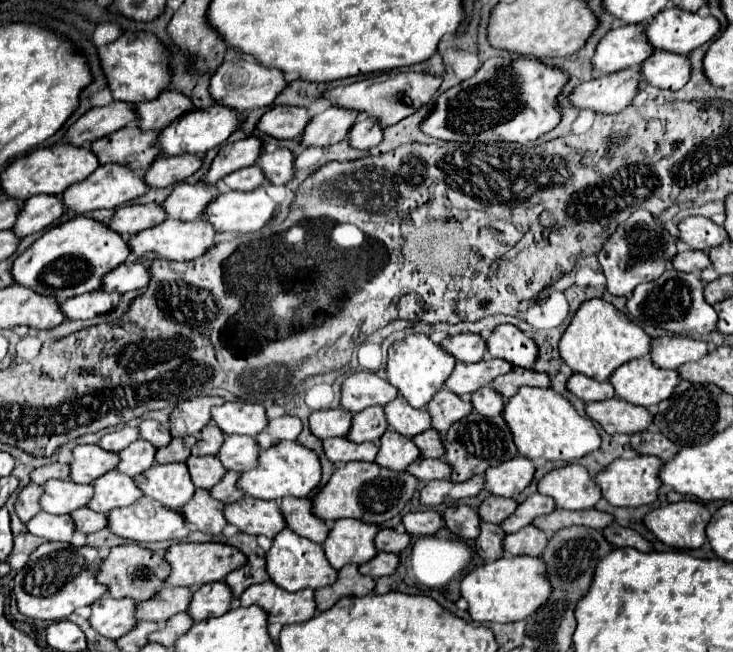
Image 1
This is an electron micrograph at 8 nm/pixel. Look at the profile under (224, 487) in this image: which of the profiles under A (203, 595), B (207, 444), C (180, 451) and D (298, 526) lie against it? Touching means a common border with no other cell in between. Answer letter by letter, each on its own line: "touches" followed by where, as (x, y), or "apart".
A: apart
B: apart
C: apart
D: apart

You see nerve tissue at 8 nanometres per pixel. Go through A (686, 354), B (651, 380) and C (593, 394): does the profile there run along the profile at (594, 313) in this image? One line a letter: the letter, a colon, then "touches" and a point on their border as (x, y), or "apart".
A: touches (650, 346)
B: touches (625, 363)
C: touches (590, 377)

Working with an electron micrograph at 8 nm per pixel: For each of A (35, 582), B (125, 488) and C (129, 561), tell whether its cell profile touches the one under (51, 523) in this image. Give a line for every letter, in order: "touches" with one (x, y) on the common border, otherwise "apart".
A: touches (57, 541)
B: apart
C: apart

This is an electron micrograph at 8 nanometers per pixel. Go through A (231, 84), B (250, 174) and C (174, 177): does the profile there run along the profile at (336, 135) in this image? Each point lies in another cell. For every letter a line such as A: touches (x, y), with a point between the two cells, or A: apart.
A: apart
B: apart
C: apart

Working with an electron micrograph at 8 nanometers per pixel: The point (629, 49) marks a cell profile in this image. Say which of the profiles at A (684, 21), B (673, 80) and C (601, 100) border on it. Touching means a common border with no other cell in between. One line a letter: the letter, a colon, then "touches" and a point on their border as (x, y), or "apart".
A: touches (646, 38)
B: touches (645, 59)
C: touches (621, 69)

